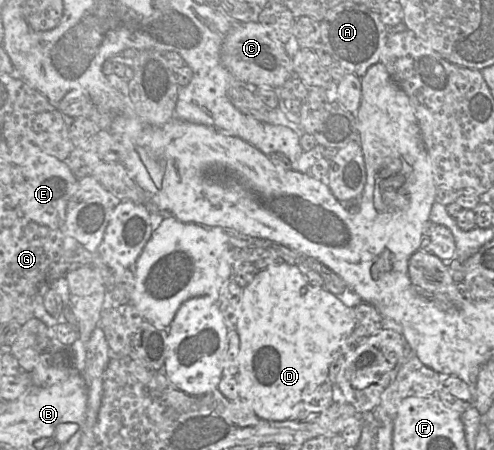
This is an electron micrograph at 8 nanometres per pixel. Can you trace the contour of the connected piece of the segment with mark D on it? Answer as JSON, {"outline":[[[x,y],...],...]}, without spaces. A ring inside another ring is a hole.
{"outline":[[[288,263],[273,264],[259,270],[252,282],[242,290],[236,331],[240,339],[238,354],[239,399],[257,417],[271,421],[302,420],[323,408],[312,404],[312,394],[328,381],[329,367],[344,340],[359,325],[355,307],[348,307],[323,287],[312,286],[303,269]]]}

